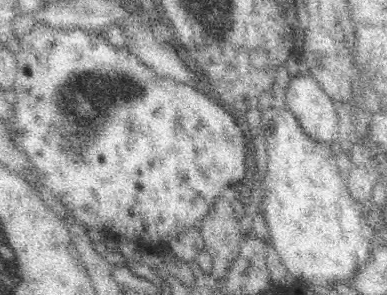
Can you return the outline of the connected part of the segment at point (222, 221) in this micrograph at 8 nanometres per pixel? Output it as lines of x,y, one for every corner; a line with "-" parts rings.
225,187
199,225
203,249
212,259
211,276
215,279
226,275
237,257
242,240
240,222
235,220
231,208
236,197
230,187

